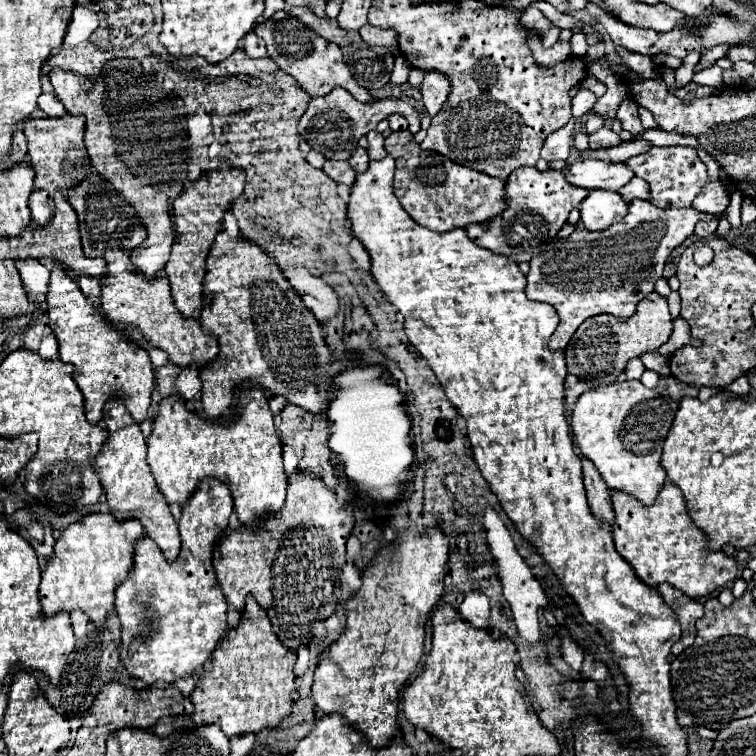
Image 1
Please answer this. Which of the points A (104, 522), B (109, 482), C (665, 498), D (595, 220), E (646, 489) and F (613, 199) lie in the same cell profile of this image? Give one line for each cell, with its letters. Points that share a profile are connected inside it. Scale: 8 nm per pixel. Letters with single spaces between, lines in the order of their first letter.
A
B
C
D F
E

